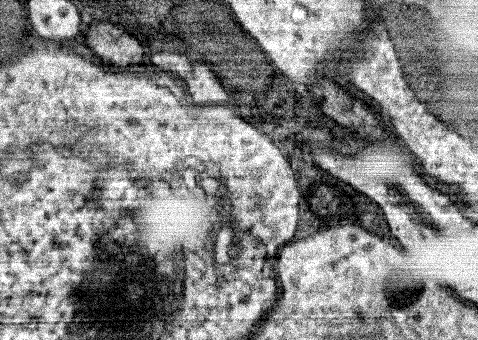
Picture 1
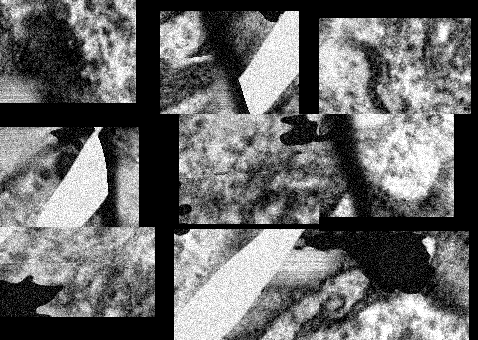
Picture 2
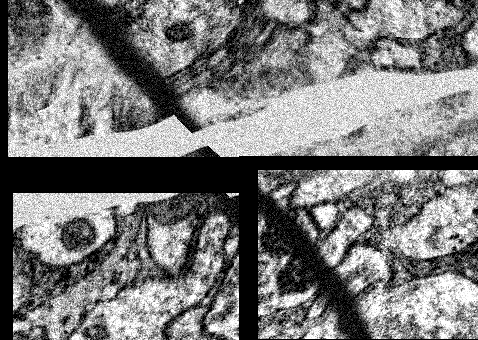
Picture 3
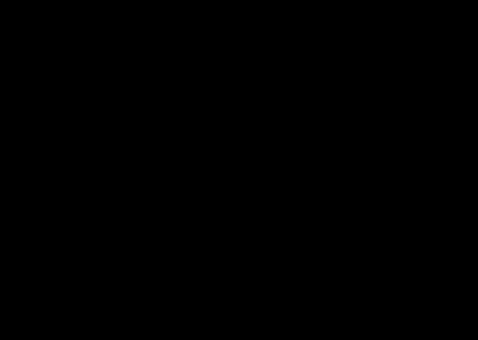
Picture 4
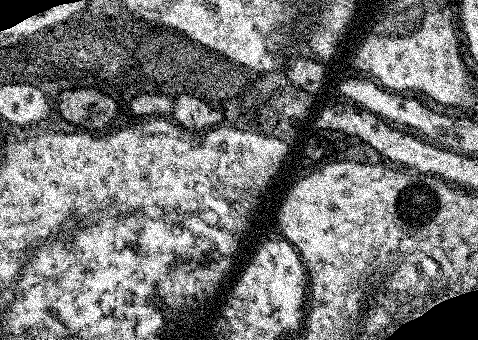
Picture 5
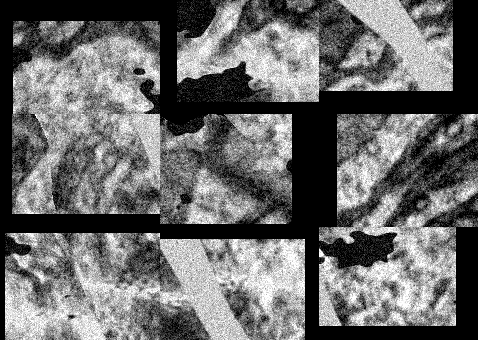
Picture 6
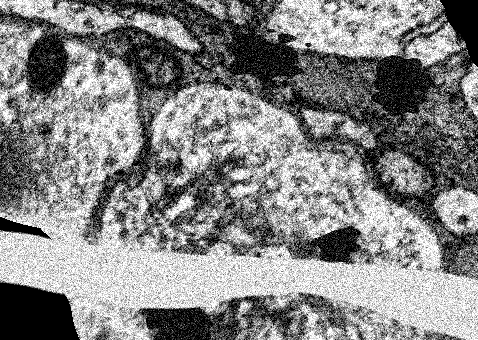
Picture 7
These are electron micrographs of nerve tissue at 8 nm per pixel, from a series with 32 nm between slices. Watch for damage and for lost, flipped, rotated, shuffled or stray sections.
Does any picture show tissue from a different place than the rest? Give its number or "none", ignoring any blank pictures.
3

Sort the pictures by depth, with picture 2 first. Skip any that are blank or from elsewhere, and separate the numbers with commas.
2, 7, 1, 6, 5

